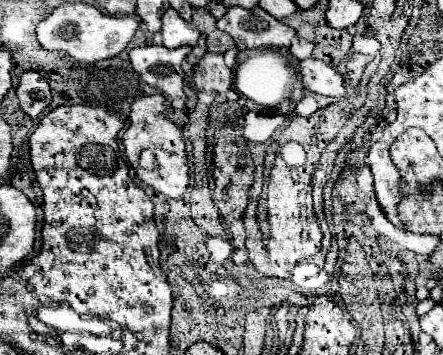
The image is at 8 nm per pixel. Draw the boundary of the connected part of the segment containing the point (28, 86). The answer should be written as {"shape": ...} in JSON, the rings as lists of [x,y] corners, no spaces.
{"shape":[[[23,72],[17,88],[21,110],[33,120],[51,104],[51,86],[39,72]]]}

